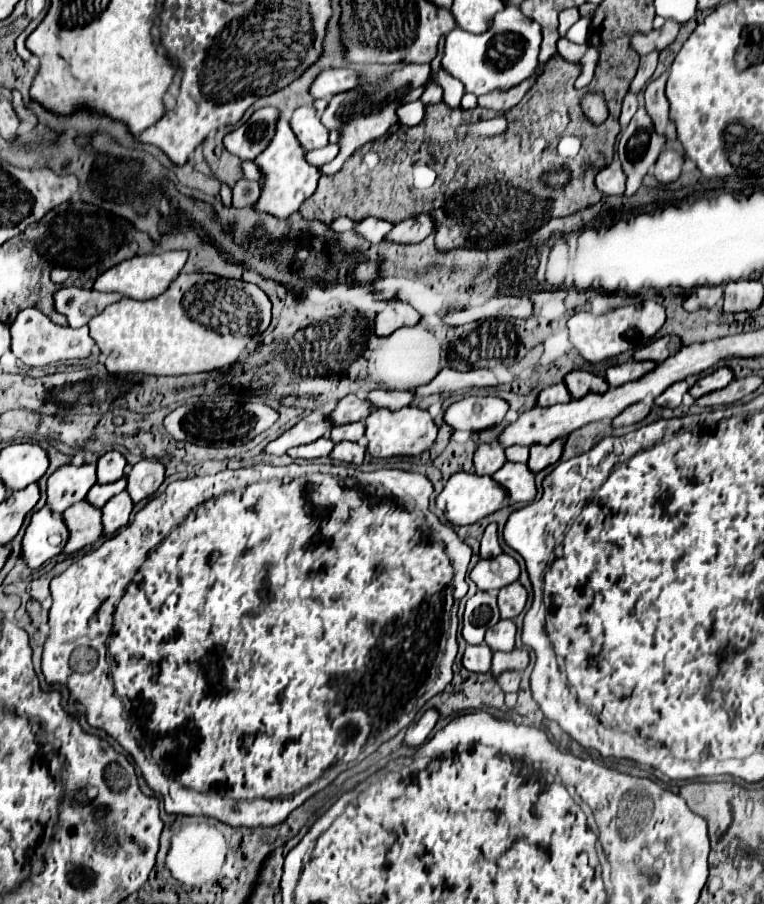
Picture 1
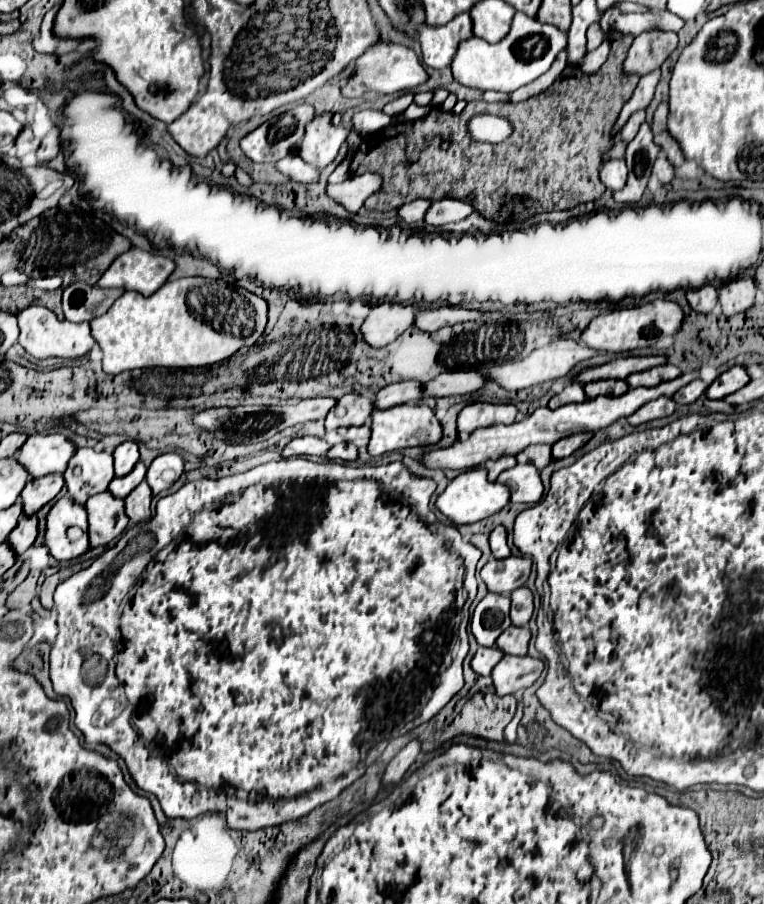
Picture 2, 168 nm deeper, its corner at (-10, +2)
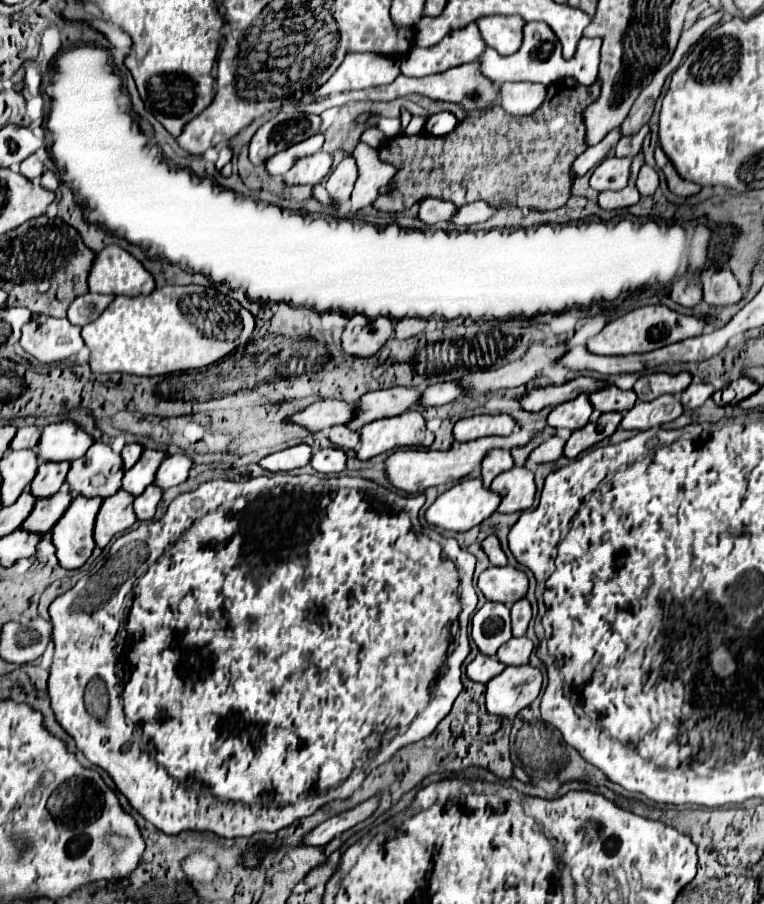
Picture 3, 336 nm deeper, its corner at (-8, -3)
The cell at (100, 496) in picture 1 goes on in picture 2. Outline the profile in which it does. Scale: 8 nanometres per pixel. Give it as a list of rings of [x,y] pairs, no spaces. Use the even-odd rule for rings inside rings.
[[[139,461],[135,467],[133,467],[133,473],[125,475],[125,477],[115,477],[109,485],[109,491],[115,495],[115,497],[121,497],[125,499],[143,479],[145,479],[145,473],[147,473],[147,467],[143,461]]]

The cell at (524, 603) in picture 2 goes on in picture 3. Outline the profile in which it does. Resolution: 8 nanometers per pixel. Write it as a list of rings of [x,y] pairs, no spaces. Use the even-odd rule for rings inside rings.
[[[521,598],[511,606],[511,620],[513,620],[513,636],[523,636],[531,622],[531,604],[527,598]]]

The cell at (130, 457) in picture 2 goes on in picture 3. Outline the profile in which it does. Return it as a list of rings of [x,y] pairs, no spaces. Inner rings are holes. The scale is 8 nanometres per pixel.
[[[129,444],[129,446],[123,448],[121,458],[123,458],[123,466],[125,466],[125,470],[129,470],[129,468],[135,466],[135,462],[137,462],[139,456],[141,456],[141,450],[143,450],[143,448],[141,448],[139,444]]]

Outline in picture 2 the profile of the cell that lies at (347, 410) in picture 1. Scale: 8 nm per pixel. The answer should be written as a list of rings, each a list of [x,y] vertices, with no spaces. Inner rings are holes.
[[[401,381],[387,385],[377,393],[377,409],[387,409],[393,405],[409,403],[423,397],[423,383],[419,381]]]

